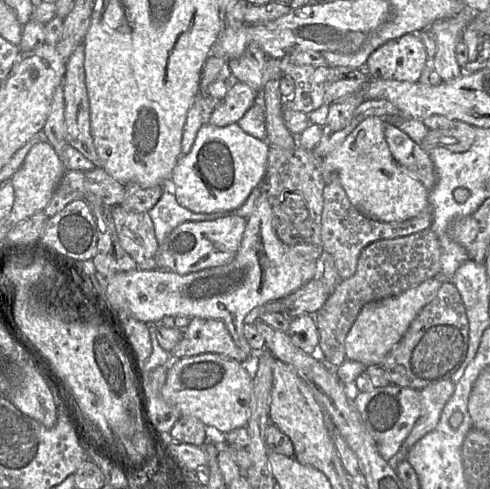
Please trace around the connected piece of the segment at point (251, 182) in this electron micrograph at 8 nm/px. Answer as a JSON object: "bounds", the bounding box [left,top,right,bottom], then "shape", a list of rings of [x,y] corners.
{"bounds":[171,122,269,214],"shape":[[[204,122],[191,151],[179,158],[172,171],[171,178],[175,184],[177,202],[195,213],[209,214],[239,208],[250,193],[261,185],[267,169],[269,148],[268,142],[247,134],[238,123],[218,127]]]}

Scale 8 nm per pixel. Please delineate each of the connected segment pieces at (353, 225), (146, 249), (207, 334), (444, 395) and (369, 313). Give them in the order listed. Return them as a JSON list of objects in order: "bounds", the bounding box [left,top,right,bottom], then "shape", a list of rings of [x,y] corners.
[{"bounds":[320,172,432,280],"shape":[[[335,172],[329,175],[329,182],[323,190],[323,200],[320,220],[321,245],[323,251],[333,257],[341,280],[346,280],[356,273],[361,253],[371,243],[408,236],[426,230],[432,224],[431,208],[414,218],[399,222],[381,222],[366,217],[352,205]]]},{"bounds":[111,205,159,270],"shape":[[[121,205],[111,208],[113,222],[122,248],[141,270],[157,269],[159,243],[148,212],[132,212]]]},{"bounds":[169,317,247,363],"shape":[[[199,317],[191,318],[183,338],[169,353],[172,359],[216,353],[240,363],[247,361],[222,320]]]},{"bounds":[390,379,455,468],"shape":[[[445,379],[434,383],[421,392],[422,413],[407,438],[404,440],[401,449],[390,462],[396,468],[397,464],[406,459],[410,448],[427,433],[433,431],[442,413],[442,410],[451,398],[455,390],[455,383]]]},{"bounds":[346,275,448,367],"shape":[[[438,275],[399,295],[365,305],[346,337],[347,359],[360,362],[366,367],[380,366],[385,357],[401,341],[423,307],[437,296],[444,281],[448,280]]]}]

